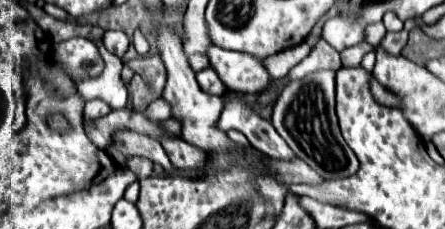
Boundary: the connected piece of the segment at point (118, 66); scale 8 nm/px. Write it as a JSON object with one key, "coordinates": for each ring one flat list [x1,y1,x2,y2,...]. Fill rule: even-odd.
{"coordinates":[[97,39,98,50,105,61,105,69,93,81,73,81,75,89,89,99,103,99,111,109,125,109,127,107,127,89,121,81,123,61,113,53,106,50,103,41]]}

